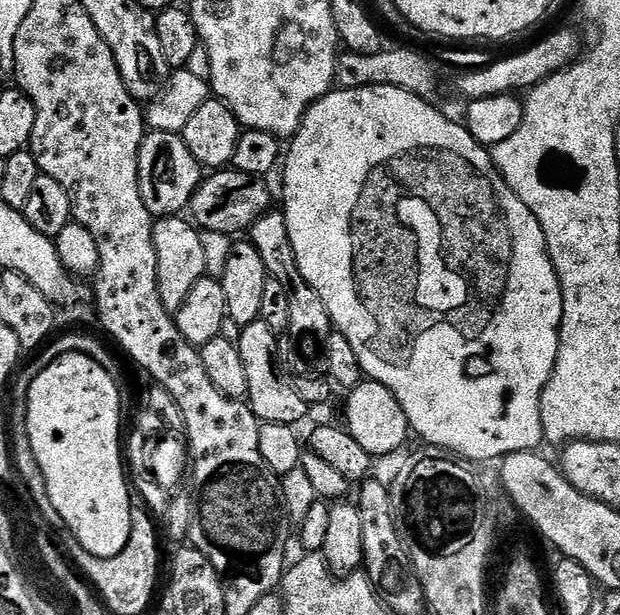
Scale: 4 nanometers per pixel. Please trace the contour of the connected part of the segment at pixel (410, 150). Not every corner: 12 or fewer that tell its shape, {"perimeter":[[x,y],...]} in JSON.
{"perimeter":[[333,88],[296,266],[411,432],[539,450],[562,287],[431,100]]}

